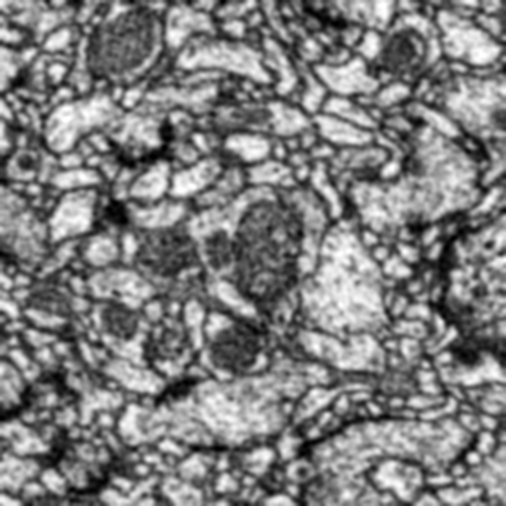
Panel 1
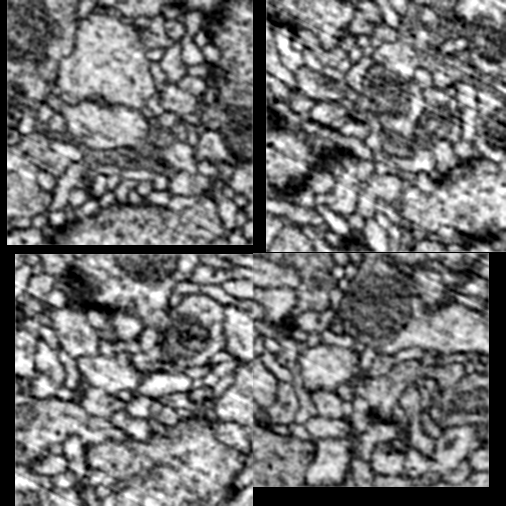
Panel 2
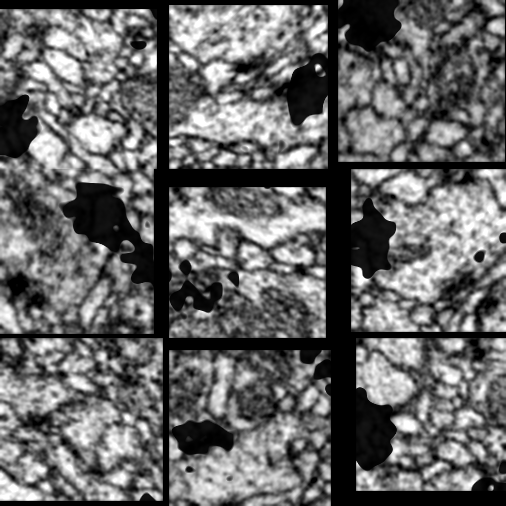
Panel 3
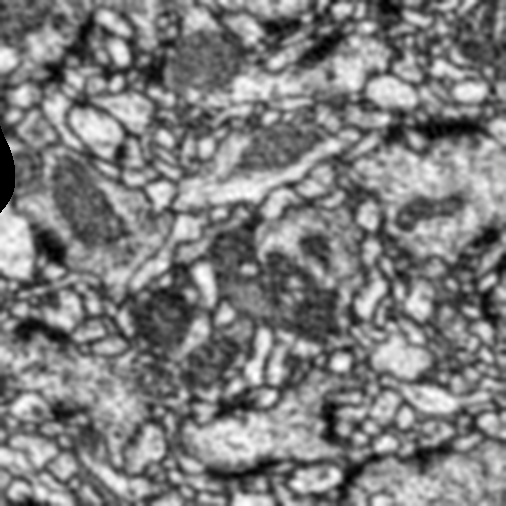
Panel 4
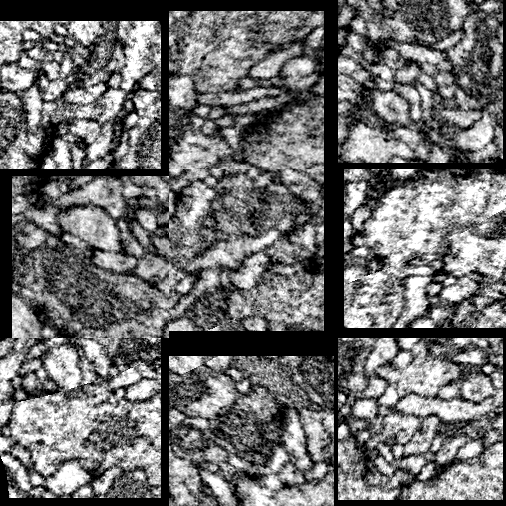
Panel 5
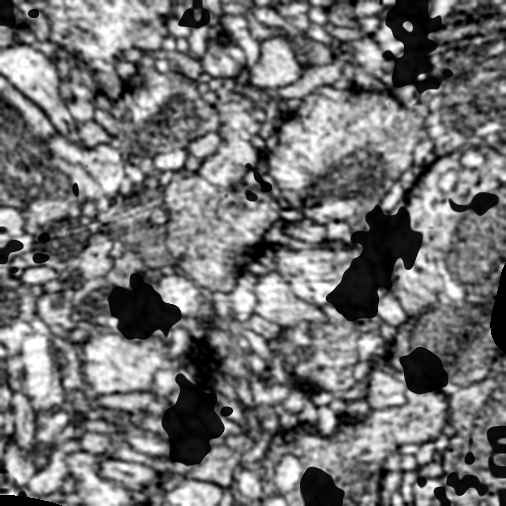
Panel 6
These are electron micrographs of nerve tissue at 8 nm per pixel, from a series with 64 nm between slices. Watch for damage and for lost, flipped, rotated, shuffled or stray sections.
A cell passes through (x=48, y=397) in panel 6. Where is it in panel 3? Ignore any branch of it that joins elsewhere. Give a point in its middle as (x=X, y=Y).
(x=35, y=396)

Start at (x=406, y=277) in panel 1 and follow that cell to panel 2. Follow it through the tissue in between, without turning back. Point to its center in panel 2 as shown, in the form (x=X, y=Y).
(x=154, y=37)

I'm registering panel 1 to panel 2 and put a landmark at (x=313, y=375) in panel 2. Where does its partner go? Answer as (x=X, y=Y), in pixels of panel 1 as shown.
(x=57, y=130)

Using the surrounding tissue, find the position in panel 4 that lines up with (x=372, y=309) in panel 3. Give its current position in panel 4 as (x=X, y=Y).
(x=385, y=266)

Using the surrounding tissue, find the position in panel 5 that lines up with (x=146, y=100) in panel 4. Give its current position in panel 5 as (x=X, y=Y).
(x=126, y=180)

